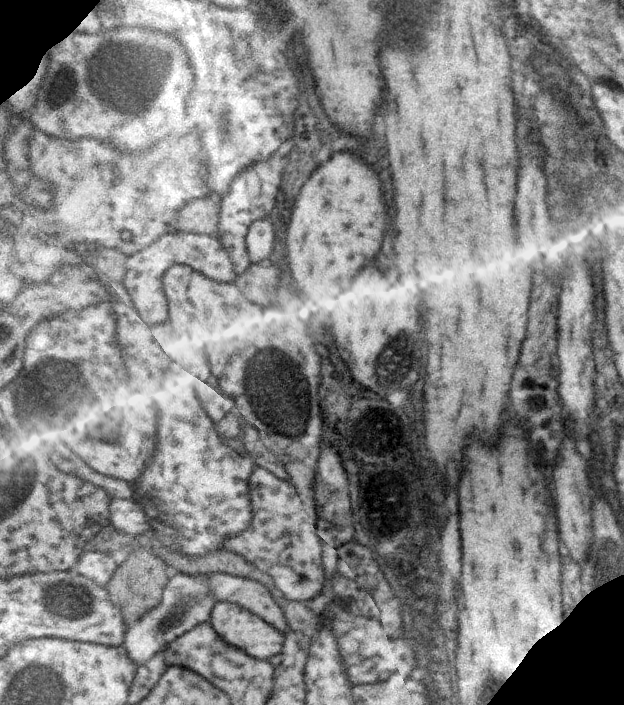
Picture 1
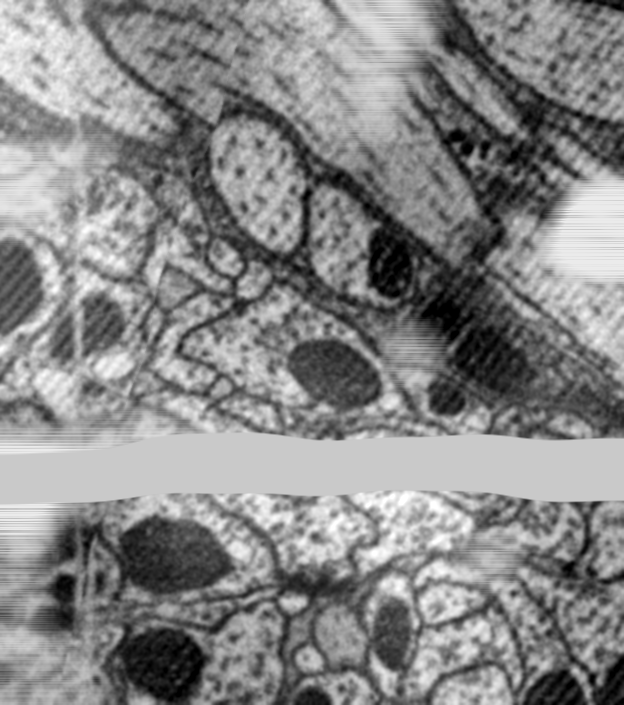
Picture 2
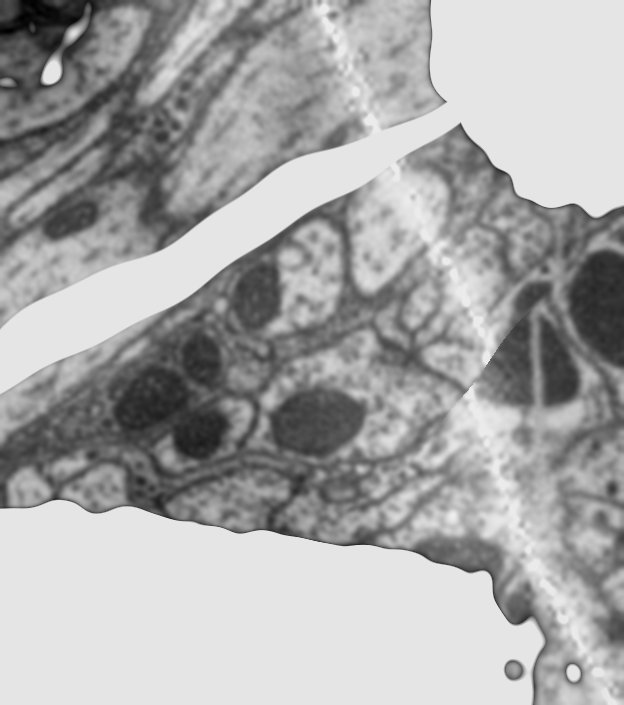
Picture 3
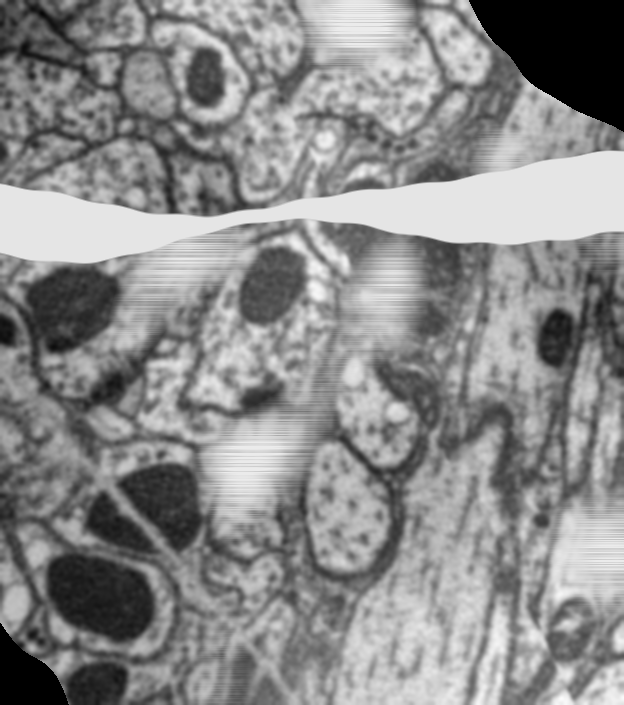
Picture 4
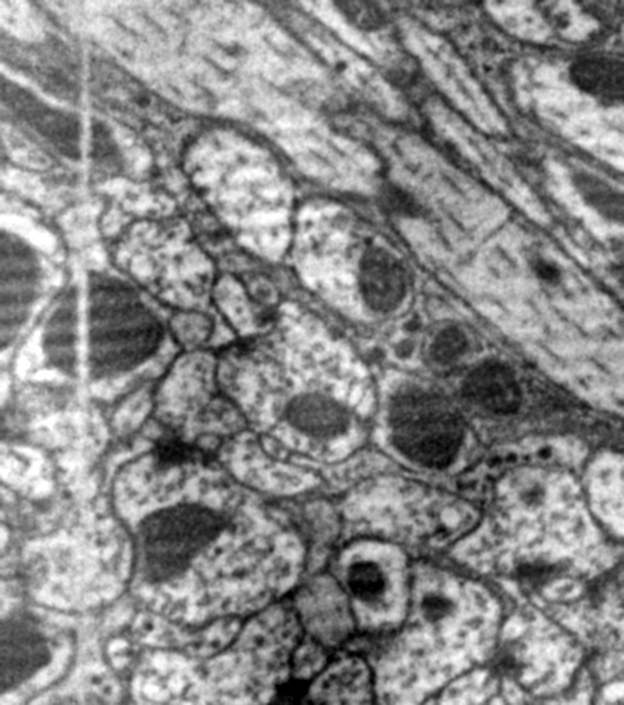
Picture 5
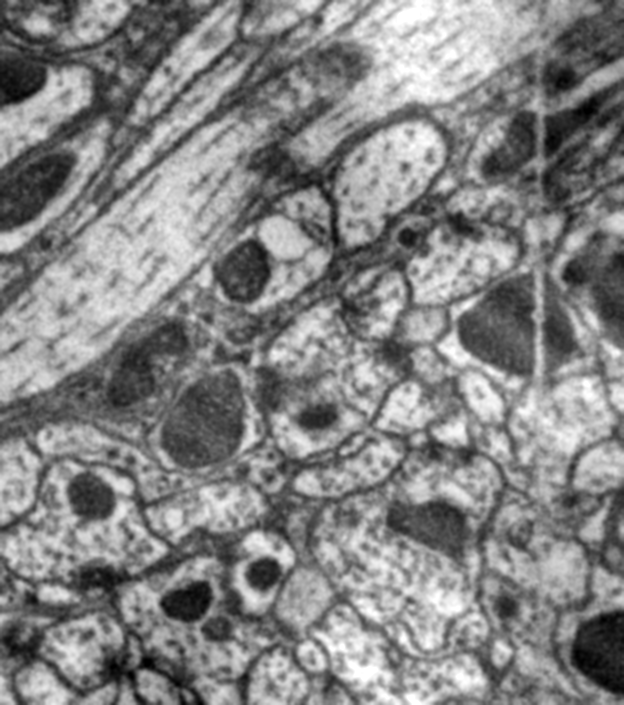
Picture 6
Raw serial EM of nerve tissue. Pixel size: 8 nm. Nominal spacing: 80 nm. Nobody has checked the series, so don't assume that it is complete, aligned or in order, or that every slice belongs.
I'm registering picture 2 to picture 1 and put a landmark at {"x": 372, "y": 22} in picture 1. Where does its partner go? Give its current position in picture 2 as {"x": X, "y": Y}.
{"x": 130, "y": 71}

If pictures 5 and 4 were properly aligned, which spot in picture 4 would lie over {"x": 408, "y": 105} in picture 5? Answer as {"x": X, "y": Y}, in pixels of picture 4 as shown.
{"x": 549, "y": 529}

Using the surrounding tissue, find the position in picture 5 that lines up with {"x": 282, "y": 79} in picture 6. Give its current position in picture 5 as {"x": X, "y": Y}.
{"x": 341, "y": 79}

